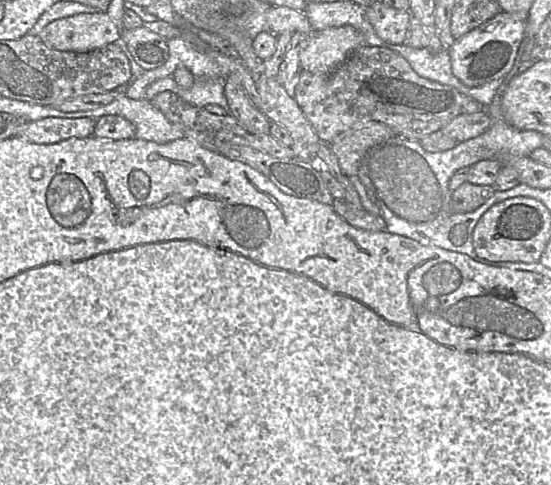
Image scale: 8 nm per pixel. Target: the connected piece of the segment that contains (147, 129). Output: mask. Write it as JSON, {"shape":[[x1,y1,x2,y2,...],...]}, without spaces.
{"shape":[[119,94,105,106,73,114,76,114,76,118,89,117,95,120,105,115,121,116,134,125,136,138,156,143,167,143,184,137,150,101,133,100,125,94]]}

